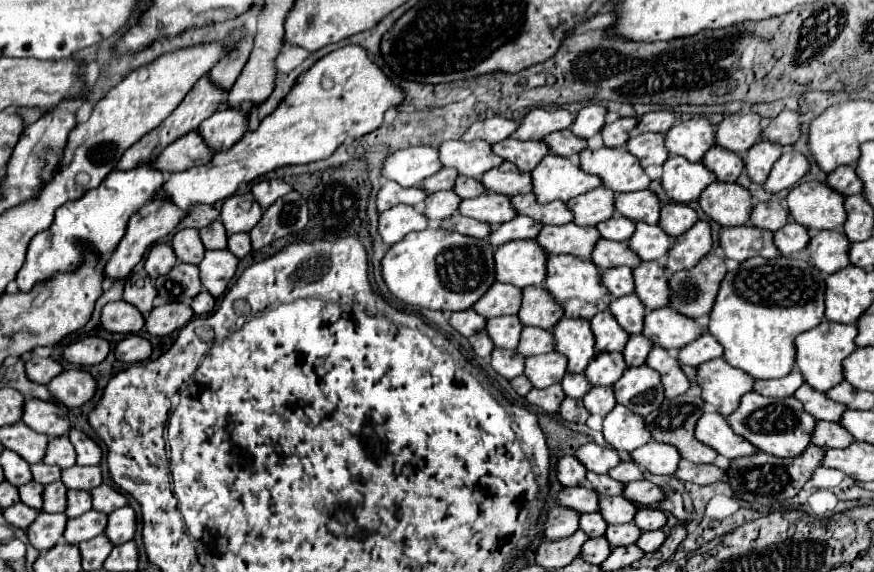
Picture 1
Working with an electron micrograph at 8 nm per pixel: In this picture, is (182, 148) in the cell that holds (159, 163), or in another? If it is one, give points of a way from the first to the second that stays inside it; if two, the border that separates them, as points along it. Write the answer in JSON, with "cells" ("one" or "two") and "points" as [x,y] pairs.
{"cells":"one","points":[[170,155]]}

